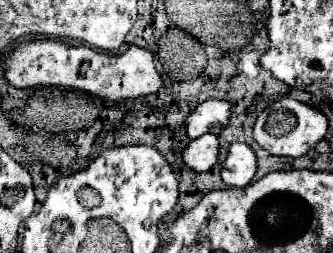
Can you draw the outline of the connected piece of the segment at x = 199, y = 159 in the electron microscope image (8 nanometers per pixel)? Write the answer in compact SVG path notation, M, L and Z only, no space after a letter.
M203 134L189 142L183 152L183 160L195 172L209 172L219 160L219 140L215 134Z

